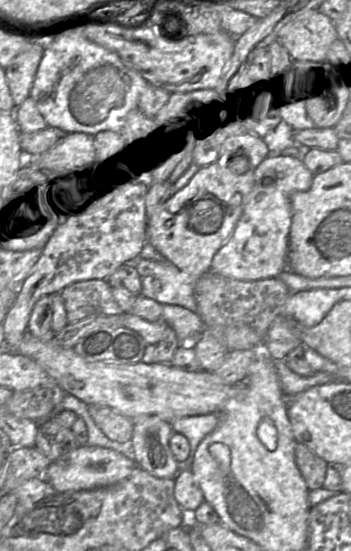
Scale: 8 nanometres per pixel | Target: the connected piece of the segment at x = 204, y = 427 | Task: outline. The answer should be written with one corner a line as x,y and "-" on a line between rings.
219,413
191,415
177,418
169,422
173,432
181,433
189,441
189,457
184,462
178,462
178,464
181,464
182,469
191,468
198,445
206,435
211,433
217,427
220,419
218,414

